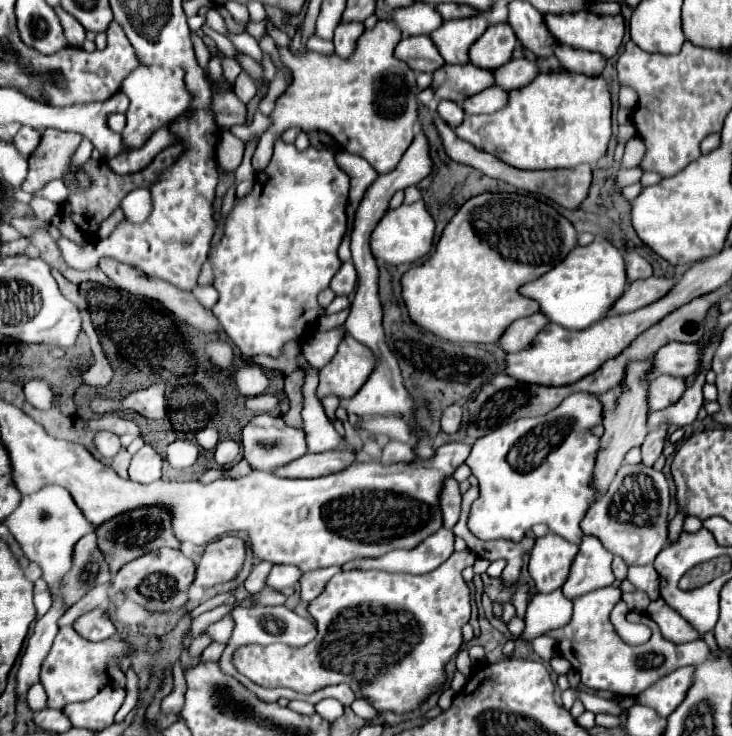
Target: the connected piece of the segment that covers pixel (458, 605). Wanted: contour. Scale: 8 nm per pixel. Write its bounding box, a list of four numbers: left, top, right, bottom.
[233,550,477,714]

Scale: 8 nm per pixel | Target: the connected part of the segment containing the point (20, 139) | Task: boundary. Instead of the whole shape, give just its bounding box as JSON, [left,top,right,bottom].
[13,126,41,156]

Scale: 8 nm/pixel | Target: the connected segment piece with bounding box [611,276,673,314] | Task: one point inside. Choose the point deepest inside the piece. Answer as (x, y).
(638, 295)

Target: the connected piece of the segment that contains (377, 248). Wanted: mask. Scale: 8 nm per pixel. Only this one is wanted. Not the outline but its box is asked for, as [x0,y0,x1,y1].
[369,200,435,266]

